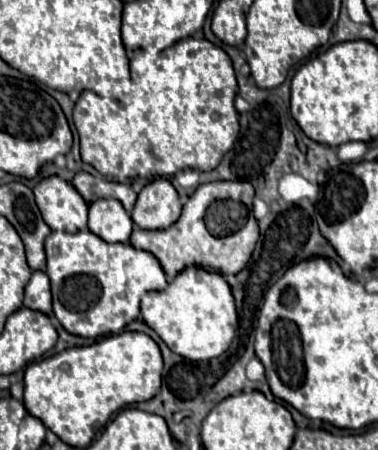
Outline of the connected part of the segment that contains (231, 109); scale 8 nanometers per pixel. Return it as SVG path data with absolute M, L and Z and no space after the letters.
M185 37L181 41L177 41L175 45L163 49L163 51L149 51L149 49L135 49L133 51L133 59L129 59L129 81L123 85L123 95L119 99L113 97L99 97L93 91L77 91L71 89L72 101L75 102L73 109L73 121L81 139L81 159L89 165L93 165L101 175L109 175L117 181L123 181L127 177L169 177L175 175L181 169L199 169L199 171L211 171L219 165L221 157L233 147L237 135L239 135L239 113L235 109L235 95L237 95L237 79L235 79L235 71L233 71L233 63L229 59L229 55L217 47L215 43L207 41L207 39L195 39L195 37Z

